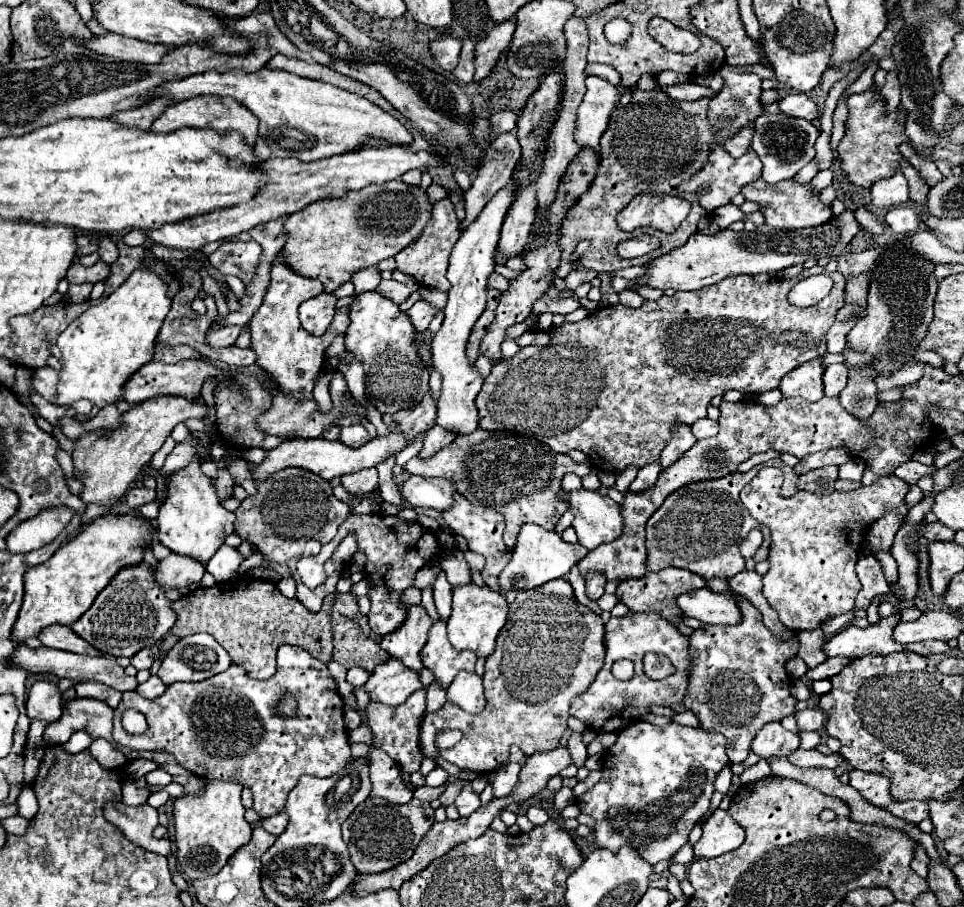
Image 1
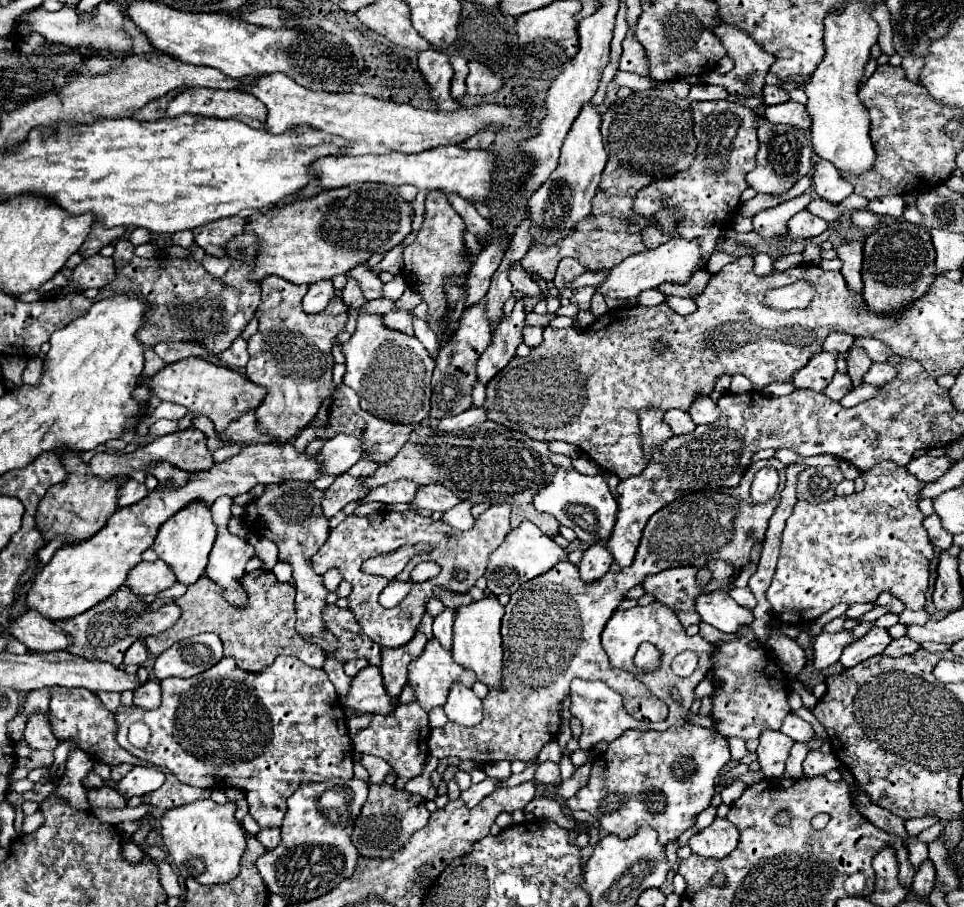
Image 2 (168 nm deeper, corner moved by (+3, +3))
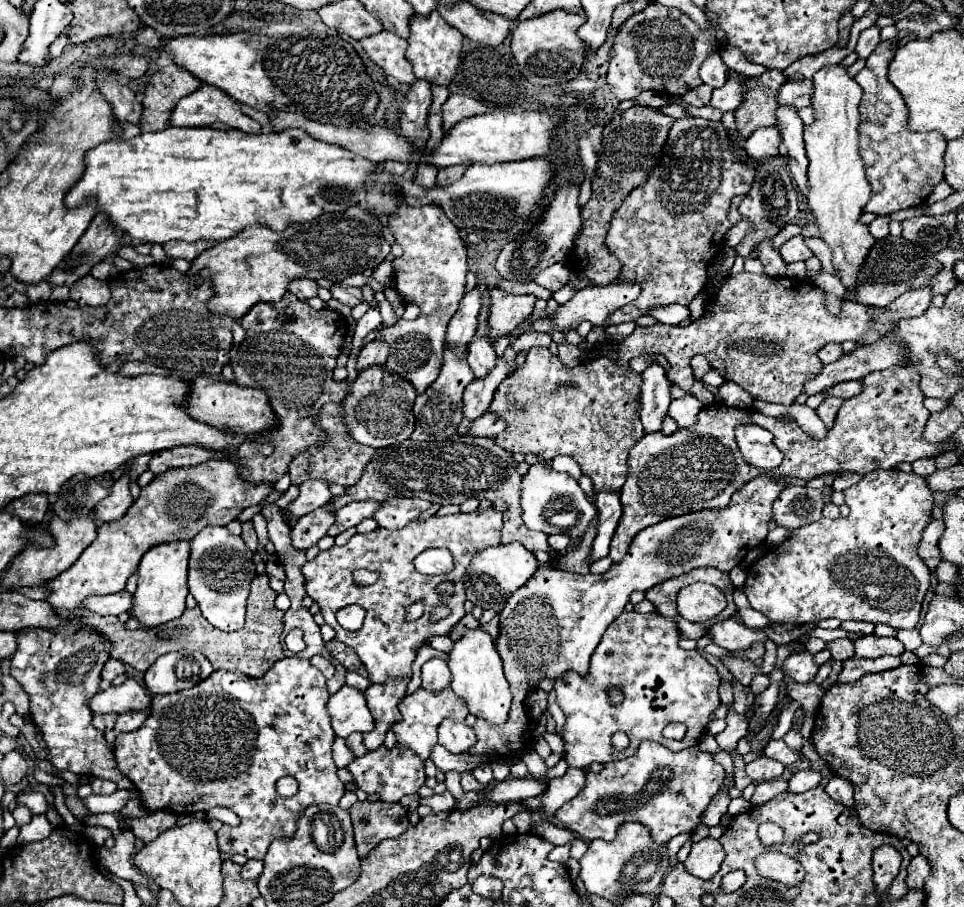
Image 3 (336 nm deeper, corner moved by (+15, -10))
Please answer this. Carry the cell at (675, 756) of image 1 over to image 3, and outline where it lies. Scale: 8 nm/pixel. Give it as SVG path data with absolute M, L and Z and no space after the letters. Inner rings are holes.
M642 742L636 754L604 764L598 774L588 772L580 794L566 802L554 816L564 828L586 842L594 838L608 842L616 836L618 826L630 820L646 826L654 842L666 844L682 832L694 832L702 812L724 784L724 778L724 768L698 746L672 752L664 744Z

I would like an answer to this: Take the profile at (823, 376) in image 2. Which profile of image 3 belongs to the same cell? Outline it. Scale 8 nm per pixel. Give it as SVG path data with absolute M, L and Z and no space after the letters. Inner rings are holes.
M884 338L882 342L870 346L858 346L852 354L844 354L840 360L826 364L816 378L810 378L804 384L804 394L816 394L828 390L834 384L846 380L862 380L874 370L886 370L896 364L904 366L906 352L896 338Z

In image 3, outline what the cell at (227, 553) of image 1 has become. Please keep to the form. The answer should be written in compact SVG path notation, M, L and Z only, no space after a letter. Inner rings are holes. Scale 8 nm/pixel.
M208 524L190 542L190 570L188 588L196 598L202 616L216 628L224 632L234 632L244 626L246 598L250 592L250 582L256 578L256 566L252 562L252 552L246 548L240 536L232 536L224 526Z

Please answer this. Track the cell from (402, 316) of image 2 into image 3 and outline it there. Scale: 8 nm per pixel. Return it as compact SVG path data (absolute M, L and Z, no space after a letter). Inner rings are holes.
M370 340L364 344L364 348L360 350L360 356L358 356L358 370L366 368L366 366L372 366L372 364L384 364L386 358L388 358L388 352L390 352L390 346L384 342L384 340Z

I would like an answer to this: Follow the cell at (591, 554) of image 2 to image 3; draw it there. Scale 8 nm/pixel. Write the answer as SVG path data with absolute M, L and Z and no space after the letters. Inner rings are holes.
M598 492L594 498L594 504L598 508L598 526L596 526L596 538L594 538L592 550L590 550L590 562L596 562L596 560L608 556L612 534L622 516L620 496L616 492L614 494Z

